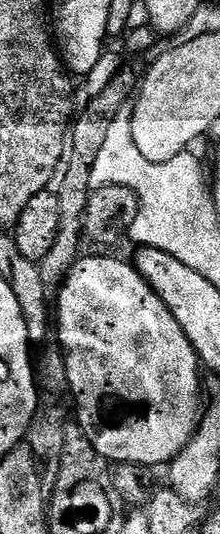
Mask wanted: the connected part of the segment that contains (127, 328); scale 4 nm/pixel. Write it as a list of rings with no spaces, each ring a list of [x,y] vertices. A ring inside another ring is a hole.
[[[82,256],[59,292],[61,302],[56,302],[55,317],[61,320],[59,341],[67,350],[69,388],[77,396],[76,424],[97,453],[110,462],[168,466],[192,440],[203,414],[203,362],[185,328],[136,268],[117,257]]]

